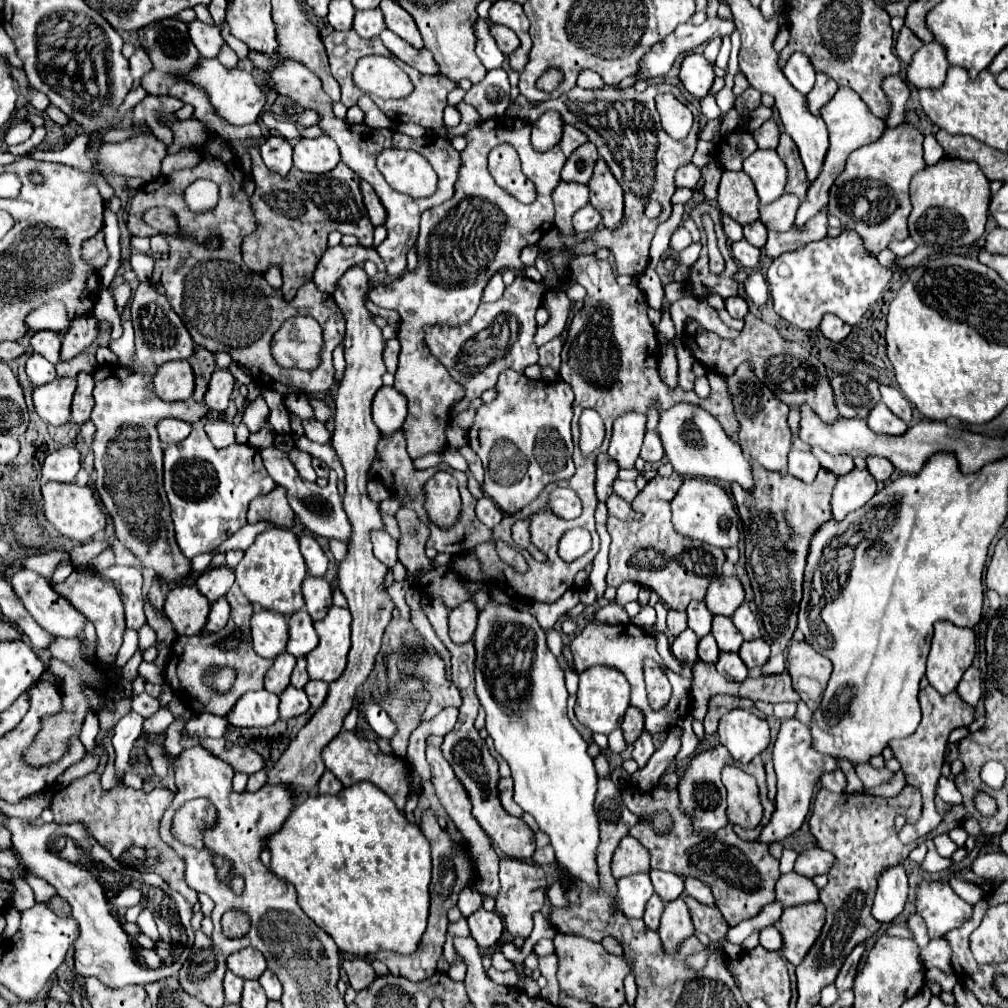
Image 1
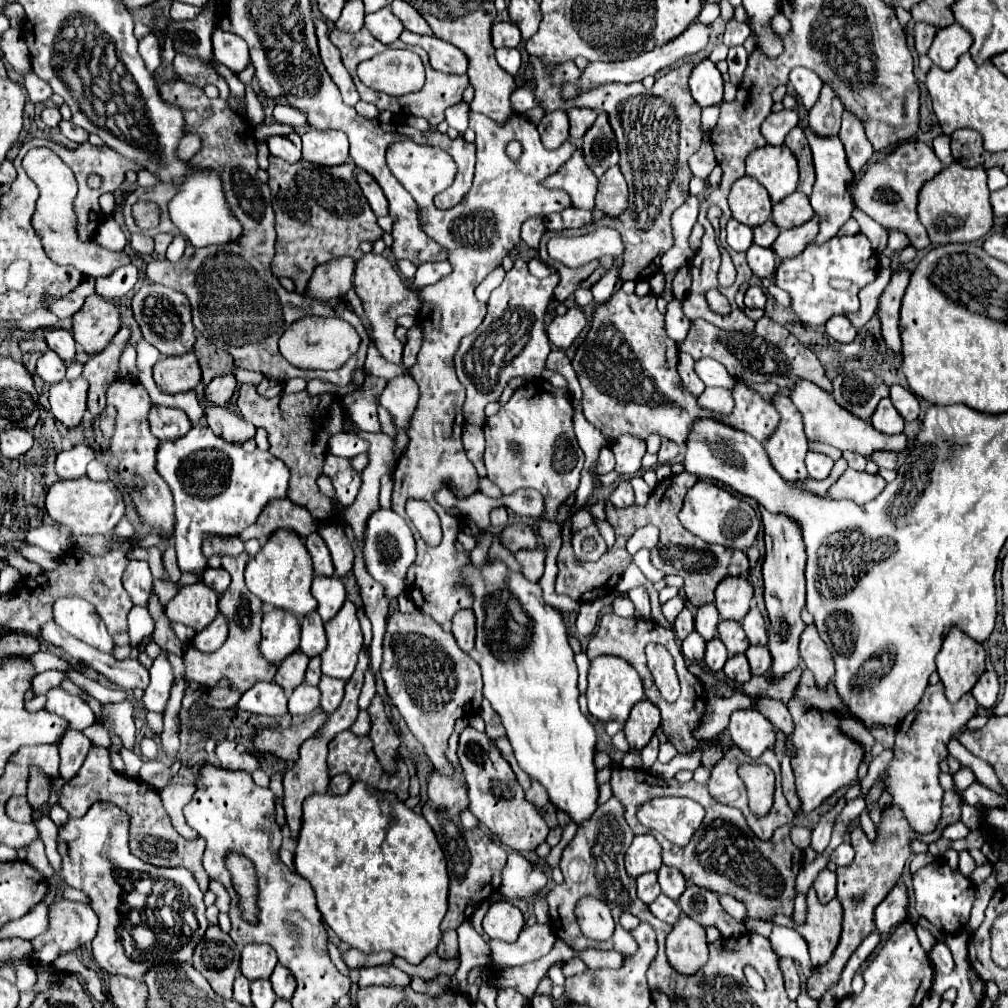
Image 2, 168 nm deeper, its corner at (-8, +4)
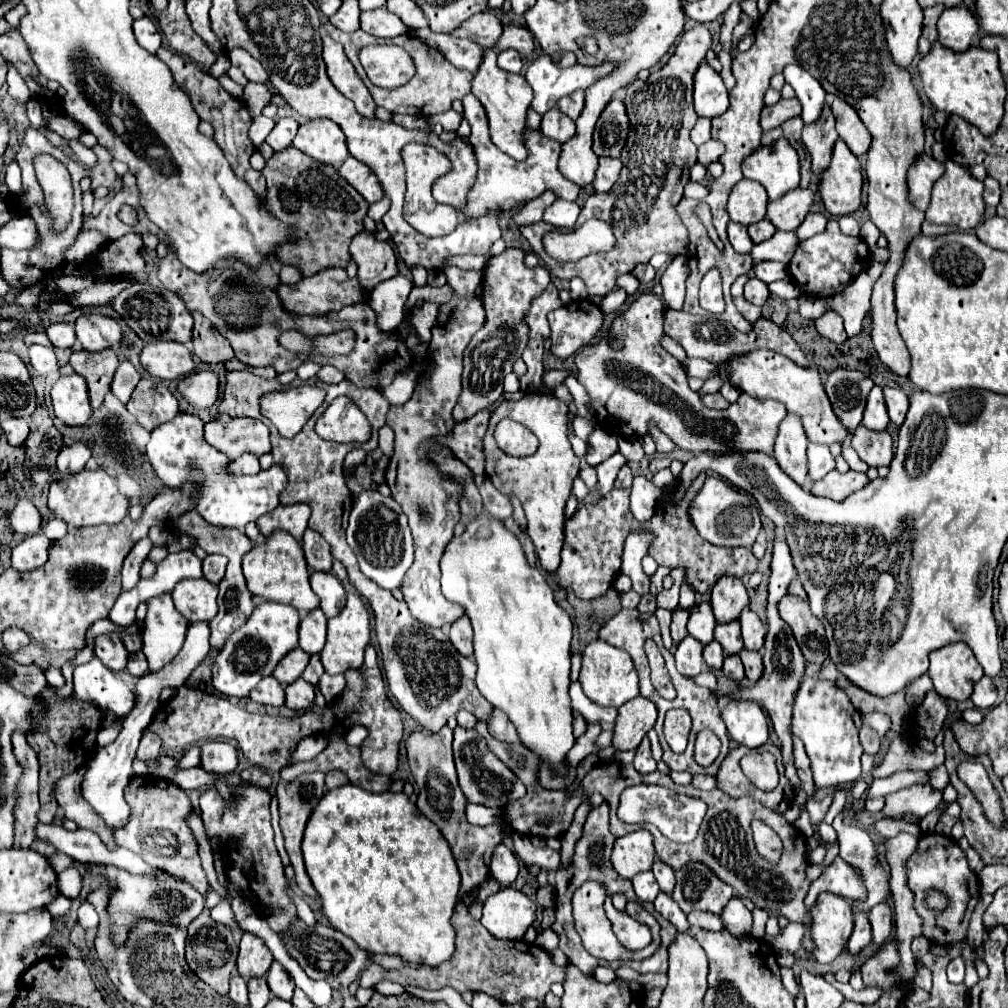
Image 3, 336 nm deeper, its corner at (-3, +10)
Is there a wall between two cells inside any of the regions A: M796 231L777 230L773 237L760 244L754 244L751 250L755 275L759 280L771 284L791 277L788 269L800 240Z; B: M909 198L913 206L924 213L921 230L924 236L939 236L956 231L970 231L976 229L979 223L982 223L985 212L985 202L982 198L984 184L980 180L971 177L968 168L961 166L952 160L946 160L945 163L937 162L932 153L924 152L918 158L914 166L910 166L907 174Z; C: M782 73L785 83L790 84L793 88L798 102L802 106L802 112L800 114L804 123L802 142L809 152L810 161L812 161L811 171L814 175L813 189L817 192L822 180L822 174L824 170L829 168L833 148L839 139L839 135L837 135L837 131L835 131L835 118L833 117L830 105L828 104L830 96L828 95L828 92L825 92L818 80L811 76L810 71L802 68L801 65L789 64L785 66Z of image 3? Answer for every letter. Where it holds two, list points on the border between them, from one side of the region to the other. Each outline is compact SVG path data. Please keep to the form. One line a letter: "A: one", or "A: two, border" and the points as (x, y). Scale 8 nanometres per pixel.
A: two, border (754, 263), (776, 260), (787, 265)
B: two, border (944, 163), (944, 173), (932, 186), (930, 199), (924, 213)
C: two, border (827, 102), (816, 120), (808, 125), (804, 125)

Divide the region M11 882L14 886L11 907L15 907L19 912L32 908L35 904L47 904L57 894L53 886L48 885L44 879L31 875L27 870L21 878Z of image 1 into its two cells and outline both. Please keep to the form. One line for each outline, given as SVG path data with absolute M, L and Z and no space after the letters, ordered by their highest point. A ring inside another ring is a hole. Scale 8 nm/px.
M27 870L24 871L22 877L27 880L30 888L34 891L37 904L47 904L51 898L56 896L56 890L53 886L48 885L44 879L31 875Z
M24 877L13 879L11 882L13 882L14 886L11 907L15 907L19 912L22 912L37 904L34 891L32 891Z

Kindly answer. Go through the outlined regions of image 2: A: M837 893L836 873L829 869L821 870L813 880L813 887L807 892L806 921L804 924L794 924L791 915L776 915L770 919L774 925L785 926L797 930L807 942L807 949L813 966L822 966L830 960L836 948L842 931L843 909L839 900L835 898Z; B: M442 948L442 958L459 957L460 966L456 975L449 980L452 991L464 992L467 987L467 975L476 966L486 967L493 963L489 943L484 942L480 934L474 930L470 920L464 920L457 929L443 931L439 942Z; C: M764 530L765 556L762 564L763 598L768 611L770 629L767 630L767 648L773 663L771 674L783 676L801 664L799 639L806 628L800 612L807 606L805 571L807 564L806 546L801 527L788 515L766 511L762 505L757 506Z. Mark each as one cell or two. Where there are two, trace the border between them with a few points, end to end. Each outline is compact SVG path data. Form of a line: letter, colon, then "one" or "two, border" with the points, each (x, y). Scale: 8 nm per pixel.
A: two, border (813, 888), (817, 898), (822, 903), (834, 898)
B: two, border (455, 929), (458, 943), (459, 956)
C: one

